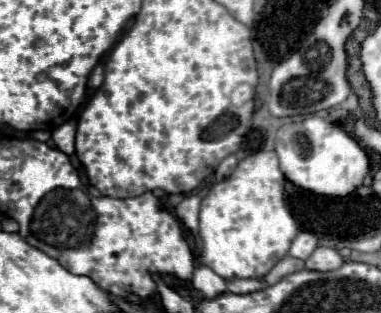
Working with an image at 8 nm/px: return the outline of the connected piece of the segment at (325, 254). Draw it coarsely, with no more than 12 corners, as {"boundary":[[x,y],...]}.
{"boundary":[[317,247],[305,261],[305,269],[333,271],[343,257],[331,247]]}

